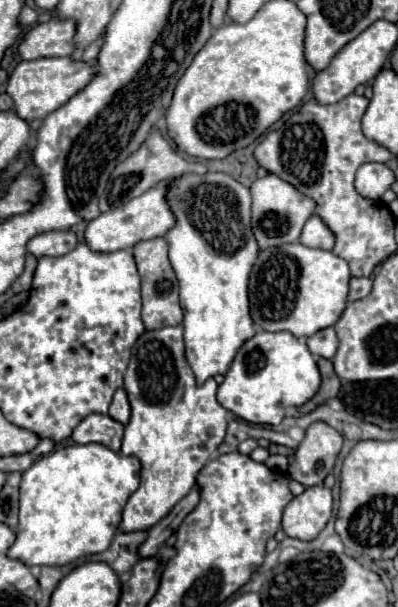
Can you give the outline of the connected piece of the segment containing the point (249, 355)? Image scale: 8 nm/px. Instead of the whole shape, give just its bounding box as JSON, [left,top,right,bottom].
[218,332,320,426]

